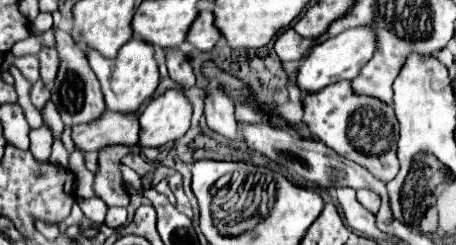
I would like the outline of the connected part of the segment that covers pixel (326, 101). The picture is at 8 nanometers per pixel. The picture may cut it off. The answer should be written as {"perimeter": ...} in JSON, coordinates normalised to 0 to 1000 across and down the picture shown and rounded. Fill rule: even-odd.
{"perimeter":[[[741,335],[667,400],[667,498],[675,506],[684,563],[697,563],[746,637],[807,686],[807,702],[816,702],[829,735],[855,743],[868,718],[873,490],[860,433],[846,433],[825,400],[776,384],[768,335]]]}

